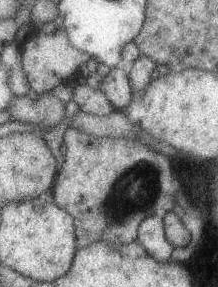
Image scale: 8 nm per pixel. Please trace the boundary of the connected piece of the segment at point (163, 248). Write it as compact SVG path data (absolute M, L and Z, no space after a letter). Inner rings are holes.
M164 215L146 219L141 226L139 240L158 261L171 262L176 248L168 237Z

